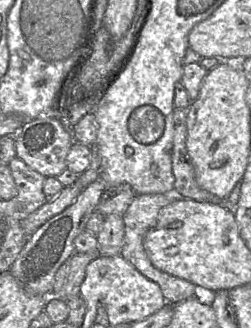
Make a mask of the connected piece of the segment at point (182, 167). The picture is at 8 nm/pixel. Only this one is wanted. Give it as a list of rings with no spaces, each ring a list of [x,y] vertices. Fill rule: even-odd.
[[[174,124],[172,147],[172,172],[174,175],[174,194],[182,198],[196,201],[224,203],[208,191],[202,189],[195,178],[195,170],[186,148],[186,124]]]

